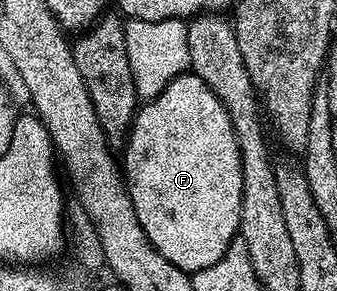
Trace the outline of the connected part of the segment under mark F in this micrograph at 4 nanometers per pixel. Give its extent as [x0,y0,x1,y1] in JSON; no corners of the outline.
[121,71,243,275]

